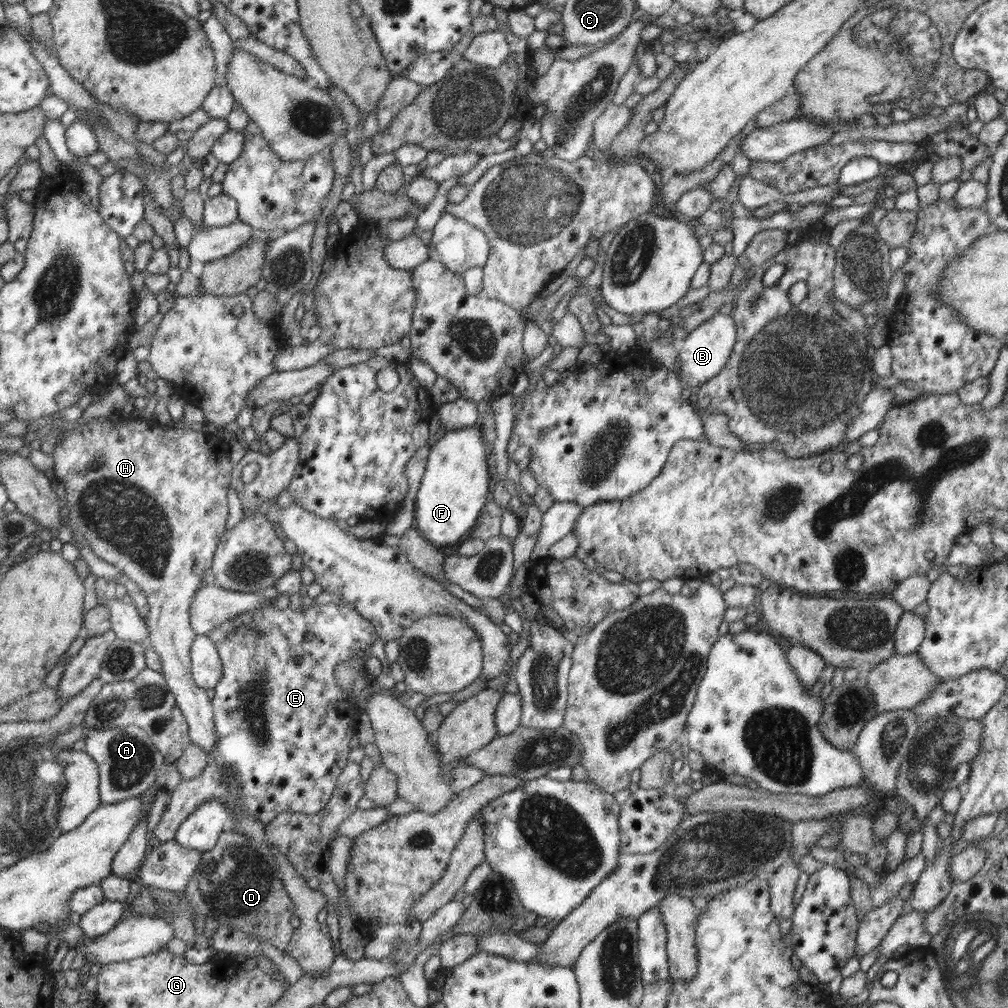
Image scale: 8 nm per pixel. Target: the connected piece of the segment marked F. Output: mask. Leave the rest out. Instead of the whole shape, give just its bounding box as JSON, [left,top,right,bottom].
[414,425,493,547]

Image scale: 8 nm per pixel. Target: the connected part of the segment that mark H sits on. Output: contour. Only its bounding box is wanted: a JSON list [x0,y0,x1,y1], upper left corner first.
[51,403,233,754]

